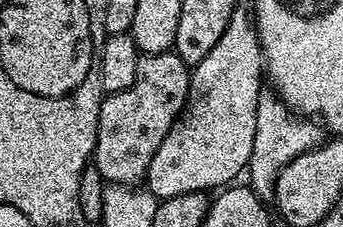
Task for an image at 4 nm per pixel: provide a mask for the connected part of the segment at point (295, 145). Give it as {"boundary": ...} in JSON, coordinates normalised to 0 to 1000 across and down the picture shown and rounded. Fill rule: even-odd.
{"boundary":[[[764,383],[743,493],[741,652],[717,749],[726,819],[761,872],[776,877],[778,863],[784,872],[802,837],[805,780],[816,767],[822,736],[851,714],[869,683],[921,656],[939,630],[948,586],[950,573],[936,537],[854,498],[790,388]]]}

